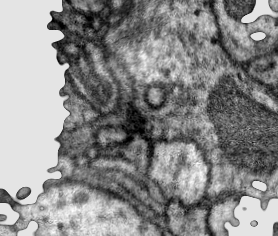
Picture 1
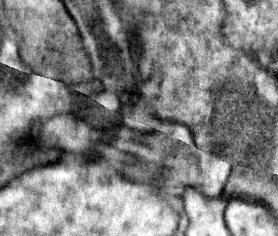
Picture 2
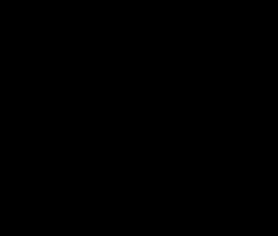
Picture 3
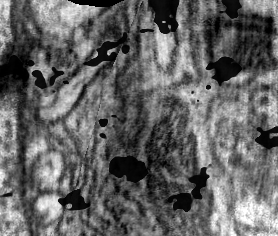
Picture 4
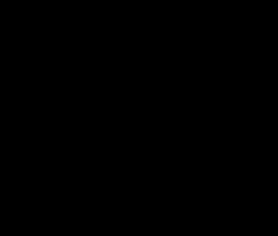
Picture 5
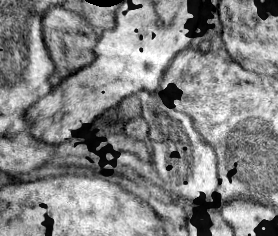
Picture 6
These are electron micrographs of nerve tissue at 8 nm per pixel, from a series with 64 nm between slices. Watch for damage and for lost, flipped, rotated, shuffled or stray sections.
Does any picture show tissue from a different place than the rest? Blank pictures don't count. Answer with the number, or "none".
4

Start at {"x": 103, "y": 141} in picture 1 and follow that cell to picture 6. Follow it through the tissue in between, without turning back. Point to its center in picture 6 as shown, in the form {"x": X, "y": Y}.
{"x": 138, "y": 129}

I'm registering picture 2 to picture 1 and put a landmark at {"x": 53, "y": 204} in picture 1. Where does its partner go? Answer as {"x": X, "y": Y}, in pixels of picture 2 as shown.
{"x": 82, "y": 178}

